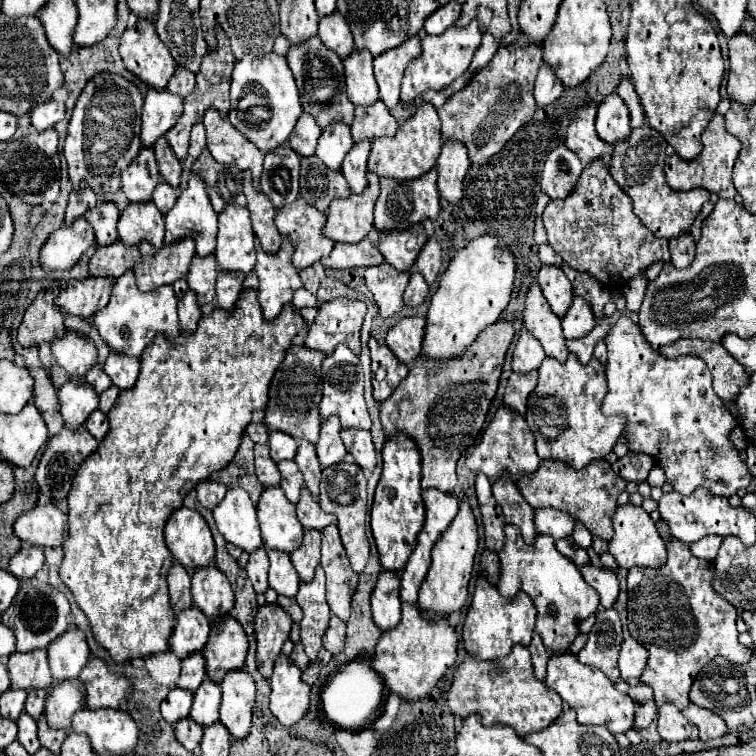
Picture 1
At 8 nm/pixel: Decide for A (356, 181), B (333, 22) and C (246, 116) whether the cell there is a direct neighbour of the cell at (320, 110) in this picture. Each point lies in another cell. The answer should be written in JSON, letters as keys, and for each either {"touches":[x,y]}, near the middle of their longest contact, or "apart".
{"A":"apart","B":{"touches":[328,48]},"C":{"touches":[295,83]}}

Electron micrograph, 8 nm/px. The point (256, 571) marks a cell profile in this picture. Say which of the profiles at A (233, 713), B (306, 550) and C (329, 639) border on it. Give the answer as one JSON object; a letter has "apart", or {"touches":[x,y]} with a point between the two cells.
{"A":"apart","B":"apart","C":"apart"}

